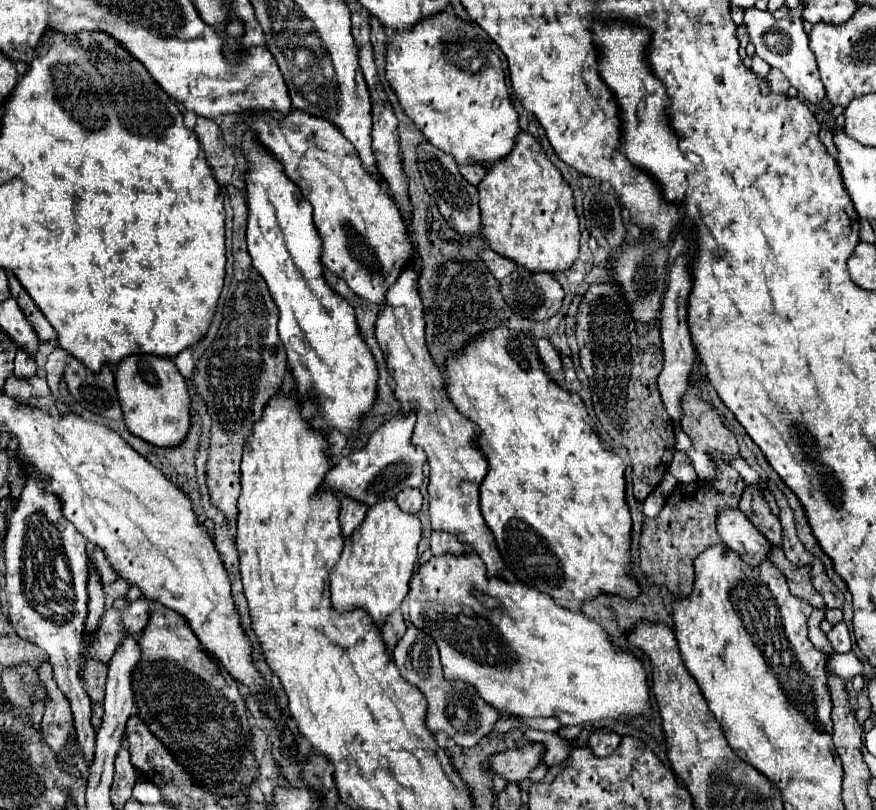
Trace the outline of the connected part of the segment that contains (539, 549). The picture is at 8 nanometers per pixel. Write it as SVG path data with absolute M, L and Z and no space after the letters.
M495 327L491 331L475 335L475 339L467 341L463 351L457 351L457 355L447 359L447 365L443 367L443 377L445 377L447 397L455 403L455 407L459 407L459 411L469 415L469 419L473 423L477 423L481 429L481 435L477 437L475 443L479 445L479 451L483 451L483 455L487 457L487 463L489 463L487 477L481 483L481 511L483 511L483 517L485 517L489 529L493 531L493 535L497 539L497 547L501 551L501 557L503 557L507 569L519 581L551 595L555 601L585 601L585 599L595 597L599 591L617 593L617 595L623 595L625 599L635 599L639 595L639 587L629 575L631 515L629 515L629 507L625 503L625 477L623 477L627 465L619 455L609 453L605 449L605 445L601 443L601 439L595 435L593 419L587 415L587 409L585 409L581 397L567 391L567 389L561 389L557 383L553 383L549 379L545 365L539 359L535 339L527 333L523 337L519 337L517 333L513 333L507 327Z

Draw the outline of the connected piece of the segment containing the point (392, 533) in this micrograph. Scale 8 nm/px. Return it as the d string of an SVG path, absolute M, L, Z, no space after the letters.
M395 501L377 503L367 511L365 521L345 541L339 563L331 569L331 605L337 611L363 609L381 627L385 619L401 607L409 579L417 561L421 521L417 515L403 513Z

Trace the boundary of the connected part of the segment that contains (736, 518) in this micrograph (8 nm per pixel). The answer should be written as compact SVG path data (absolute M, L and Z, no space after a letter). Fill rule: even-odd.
M721 509L717 513L717 533L727 547L733 547L733 551L743 557L745 563L757 567L767 559L771 543L739 509Z

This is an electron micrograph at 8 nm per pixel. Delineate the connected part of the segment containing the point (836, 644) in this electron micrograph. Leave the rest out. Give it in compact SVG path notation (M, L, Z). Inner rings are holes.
M839 621L837 625L833 625L833 629L827 633L827 639L831 641L833 651L837 651L837 653L849 653L851 651L849 631L847 631L847 625L843 621Z

